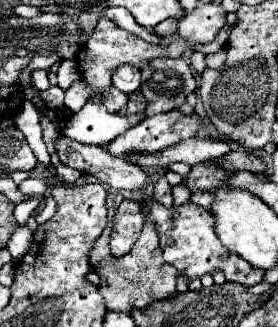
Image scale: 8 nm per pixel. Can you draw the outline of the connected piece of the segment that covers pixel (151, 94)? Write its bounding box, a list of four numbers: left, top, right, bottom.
[142,58,196,116]

